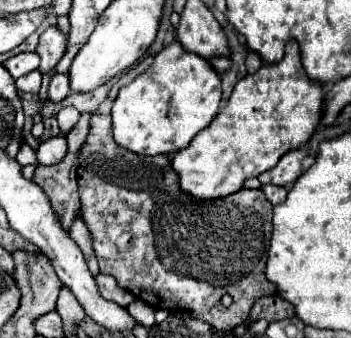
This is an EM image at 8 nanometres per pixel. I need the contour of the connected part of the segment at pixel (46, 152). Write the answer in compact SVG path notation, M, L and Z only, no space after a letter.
M54 136L54 138L42 140L36 150L36 160L38 160L38 164L56 164L64 158L66 148L68 146L66 146L64 136Z

